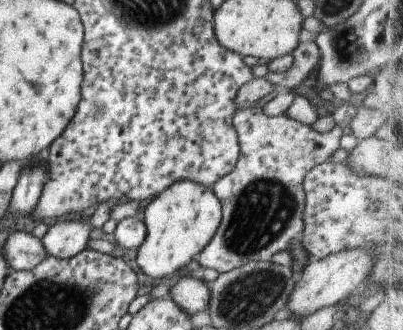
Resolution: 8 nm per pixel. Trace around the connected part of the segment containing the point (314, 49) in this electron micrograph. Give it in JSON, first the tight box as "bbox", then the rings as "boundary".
{"bbox":[264,42,321,90],"boundary":[[[316,42],[300,43],[292,55],[293,65],[290,67],[289,71],[282,74],[273,74],[272,72],[268,71],[267,75],[264,77],[272,82],[278,90],[283,89],[284,87],[286,87],[287,90],[298,87],[308,78],[308,75],[310,75],[314,69],[317,69],[317,66],[321,62],[321,50],[318,49]]]}

